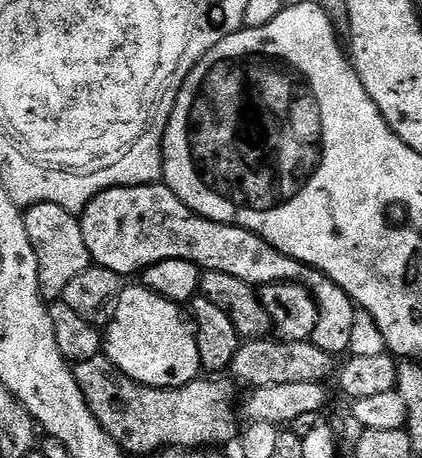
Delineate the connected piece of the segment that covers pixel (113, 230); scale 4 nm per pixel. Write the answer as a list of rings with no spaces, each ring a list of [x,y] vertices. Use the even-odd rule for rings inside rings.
[[[158,182],[156,184],[144,184],[143,186],[131,186],[130,188],[108,188],[107,191],[101,192],[91,201],[88,206],[85,207],[85,211],[80,213],[79,216],[81,222],[81,229],[83,230],[83,240],[87,242],[87,250],[89,251],[92,263],[98,268],[106,268],[107,270],[115,270],[115,274],[124,276],[126,278],[132,278],[133,275],[144,273],[145,269],[151,267],[155,262],[167,262],[171,258],[179,258],[180,260],[186,260],[187,262],[195,262],[205,272],[222,272],[223,274],[231,274],[234,278],[243,278],[243,282],[254,286],[264,286],[267,284],[301,284],[304,288],[308,288],[313,294],[313,300],[317,303],[317,309],[319,310],[321,317],[319,322],[315,326],[313,331],[313,344],[319,346],[319,350],[327,350],[327,354],[331,354],[333,357],[340,357],[340,352],[343,354],[349,352],[351,346],[351,328],[355,323],[355,316],[359,311],[353,300],[347,295],[341,287],[336,284],[330,276],[319,271],[317,268],[313,268],[309,264],[299,262],[295,258],[291,258],[287,254],[283,254],[279,250],[275,250],[275,246],[271,246],[263,238],[259,238],[253,232],[249,232],[245,228],[239,228],[236,224],[220,224],[214,220],[208,220],[199,215],[198,212],[193,212],[188,206],[183,203],[179,197],[177,197],[171,189],[165,187],[164,183]]]

